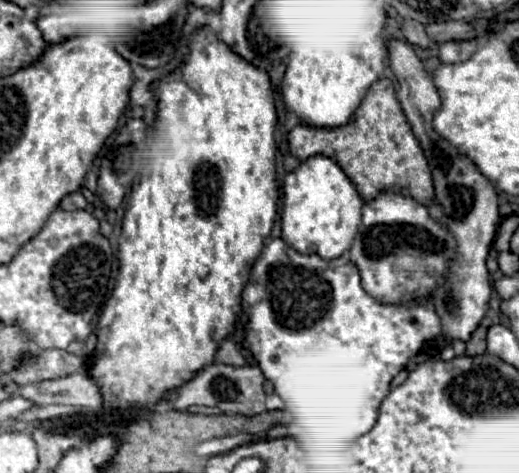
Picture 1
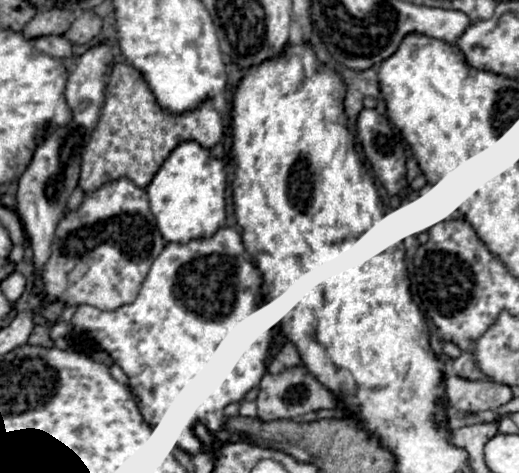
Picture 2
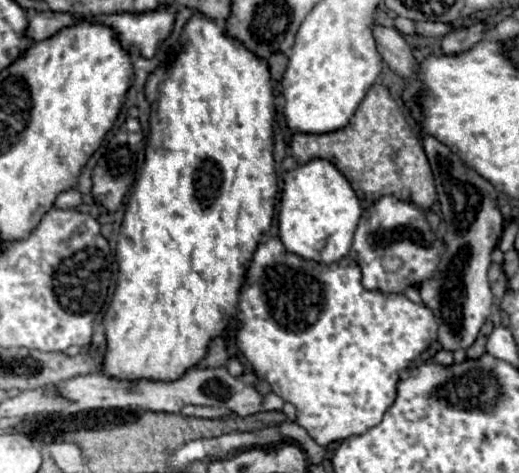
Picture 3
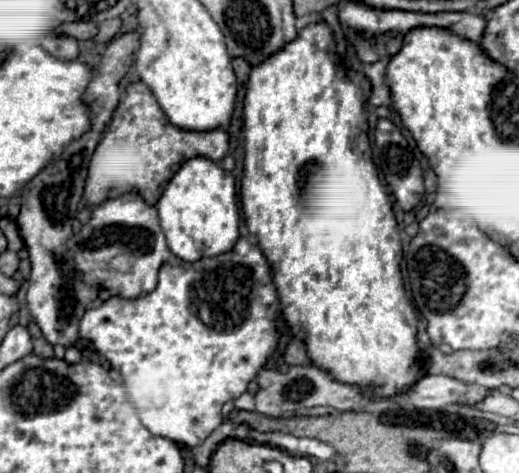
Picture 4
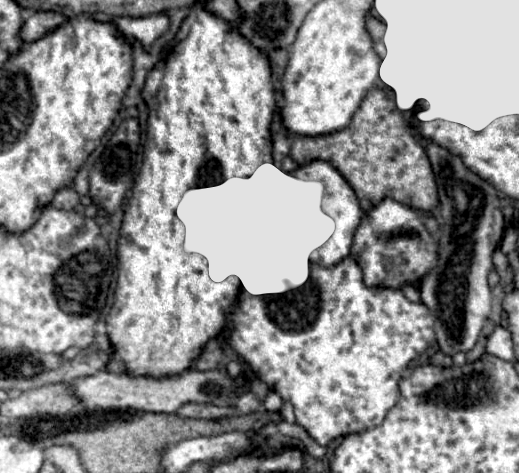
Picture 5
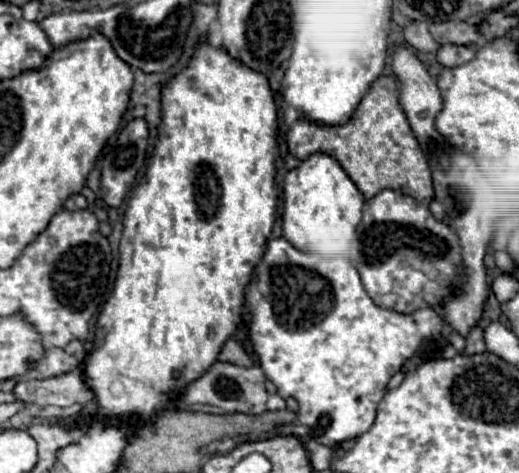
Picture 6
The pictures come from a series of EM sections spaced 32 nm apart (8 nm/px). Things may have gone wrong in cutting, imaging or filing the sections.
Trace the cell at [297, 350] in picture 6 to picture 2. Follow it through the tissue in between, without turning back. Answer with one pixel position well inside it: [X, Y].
[189, 326]

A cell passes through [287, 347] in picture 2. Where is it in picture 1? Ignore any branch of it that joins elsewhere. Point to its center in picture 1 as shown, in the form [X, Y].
[230, 354]

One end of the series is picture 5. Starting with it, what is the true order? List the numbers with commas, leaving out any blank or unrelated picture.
5, 3, 4, 1, 6, 2

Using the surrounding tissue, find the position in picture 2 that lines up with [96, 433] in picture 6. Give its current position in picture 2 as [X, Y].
[426, 438]

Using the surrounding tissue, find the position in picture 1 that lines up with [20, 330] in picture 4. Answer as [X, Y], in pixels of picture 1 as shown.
[498, 330]

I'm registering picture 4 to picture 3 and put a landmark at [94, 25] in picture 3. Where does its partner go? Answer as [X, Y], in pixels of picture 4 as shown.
[424, 25]

